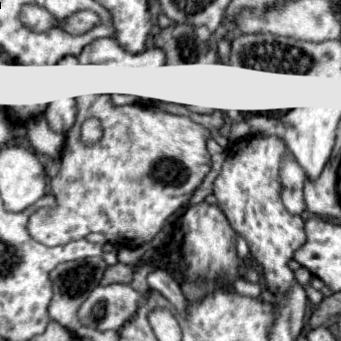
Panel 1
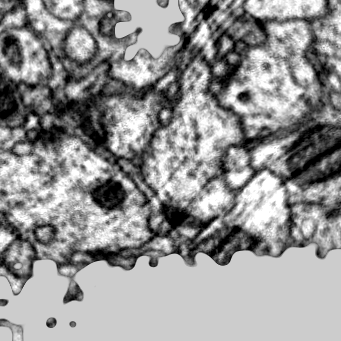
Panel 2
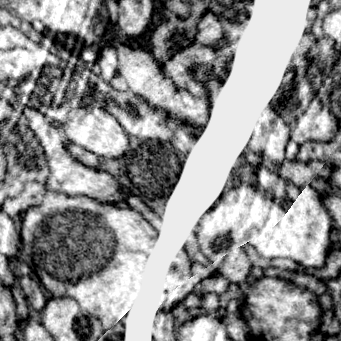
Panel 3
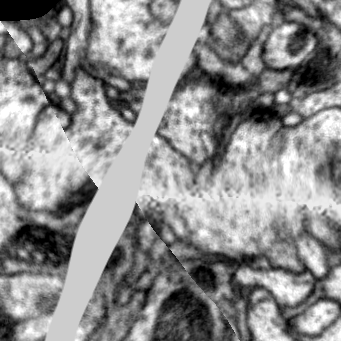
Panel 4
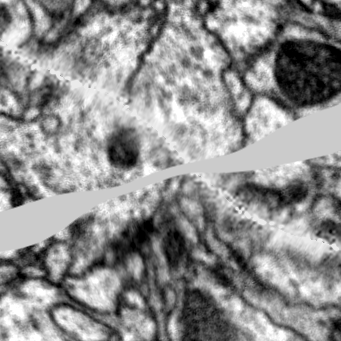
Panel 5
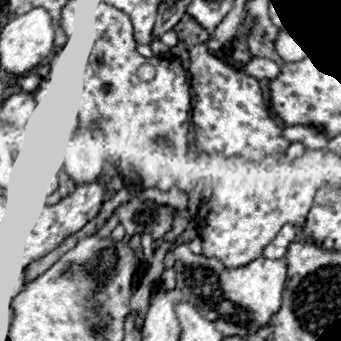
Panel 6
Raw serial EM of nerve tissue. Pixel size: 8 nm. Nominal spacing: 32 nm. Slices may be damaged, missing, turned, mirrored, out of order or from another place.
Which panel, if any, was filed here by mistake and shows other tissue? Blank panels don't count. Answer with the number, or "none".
3

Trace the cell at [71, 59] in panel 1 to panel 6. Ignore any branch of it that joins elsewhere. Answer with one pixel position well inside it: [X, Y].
[20, 108]

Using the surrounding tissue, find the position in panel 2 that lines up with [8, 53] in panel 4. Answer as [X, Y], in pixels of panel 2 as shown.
[258, 39]

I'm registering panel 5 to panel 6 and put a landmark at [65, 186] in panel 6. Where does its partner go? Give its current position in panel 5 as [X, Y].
[112, 321]

